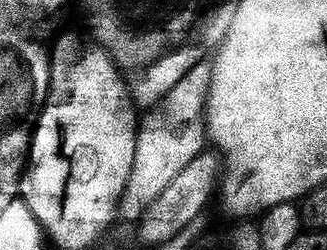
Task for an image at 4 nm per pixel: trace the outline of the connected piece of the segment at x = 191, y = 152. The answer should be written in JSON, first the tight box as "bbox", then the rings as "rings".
{"bbox":[120,62,212,224],"rings":[[[203,62],[191,69],[175,85],[175,88],[171,90],[163,101],[161,108],[149,111],[149,114],[145,119],[141,119],[138,126],[136,135],[136,146],[134,165],[131,169],[130,180],[126,188],[124,189],[124,195],[121,198],[120,214],[122,218],[126,218],[132,221],[132,224],[137,223],[144,217],[146,211],[149,210],[149,206],[154,204],[154,201],[158,200],[159,196],[162,196],[166,192],[167,185],[178,176],[183,169],[188,168],[198,155],[205,153],[208,146],[207,141],[207,105],[209,88],[212,83],[212,65],[208,62]]]}

